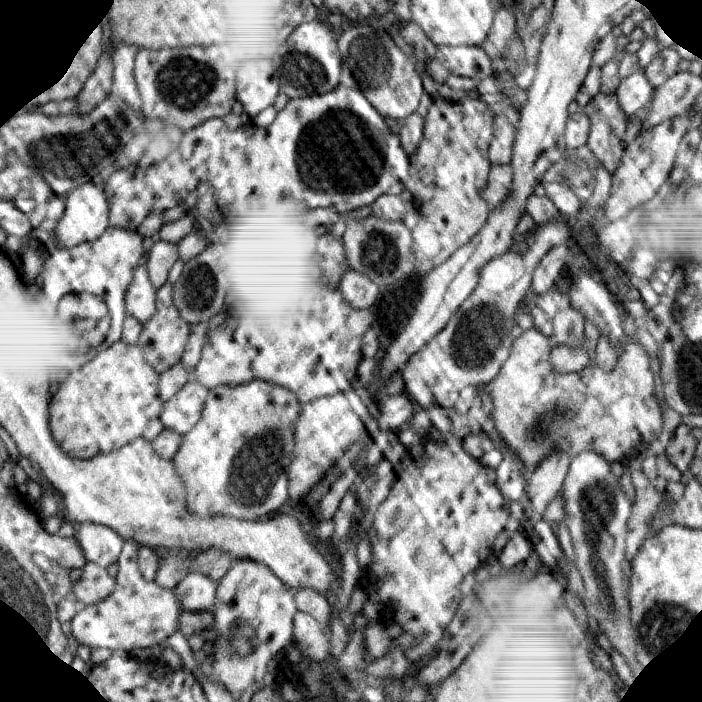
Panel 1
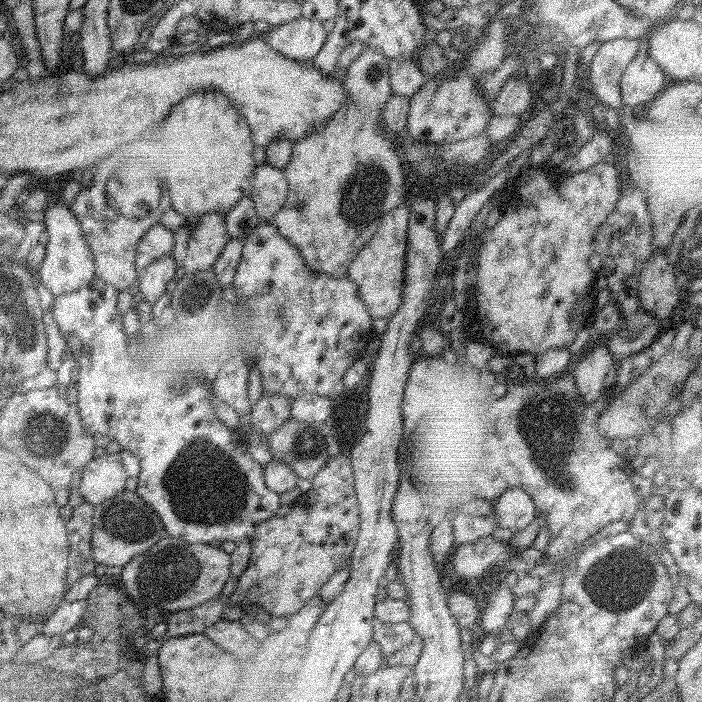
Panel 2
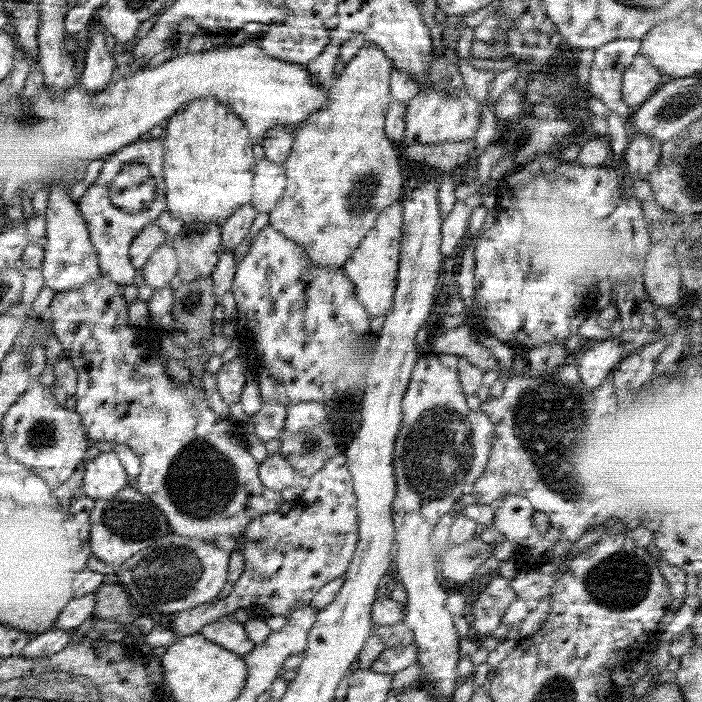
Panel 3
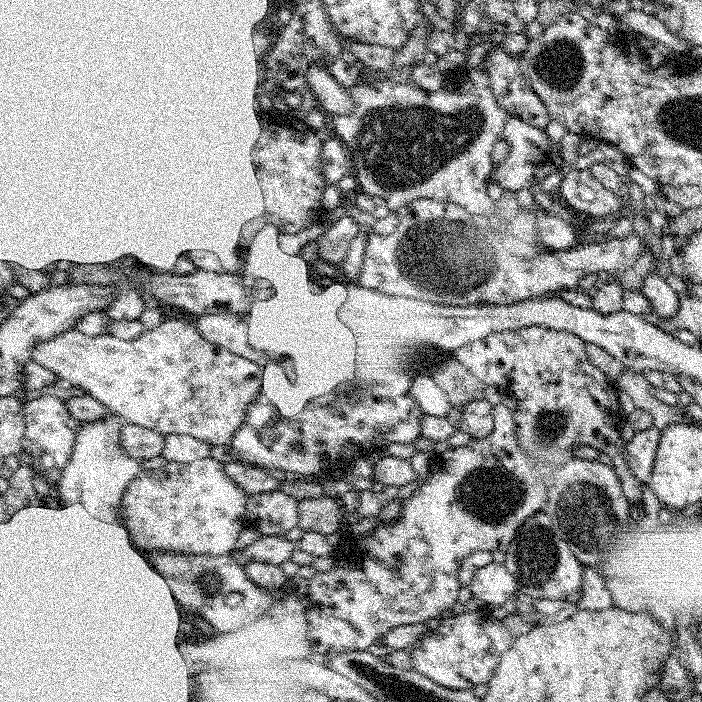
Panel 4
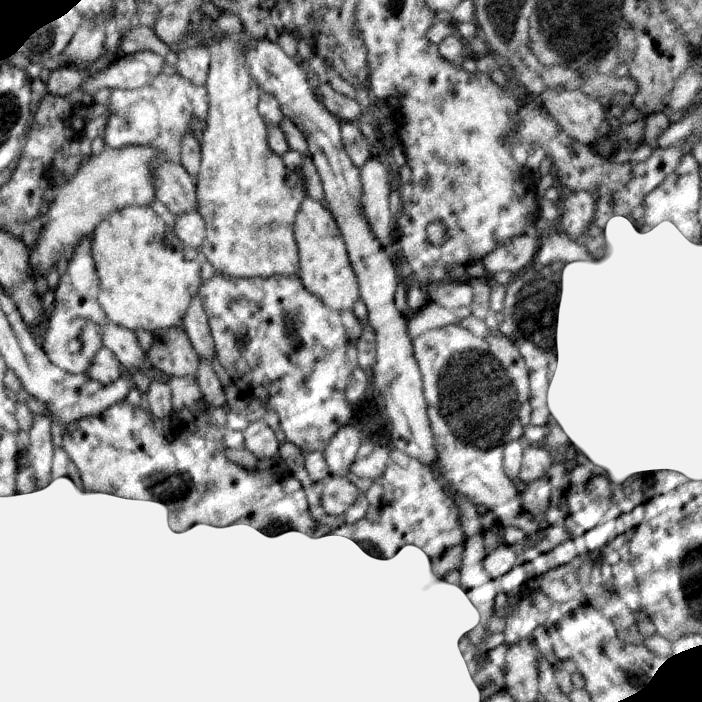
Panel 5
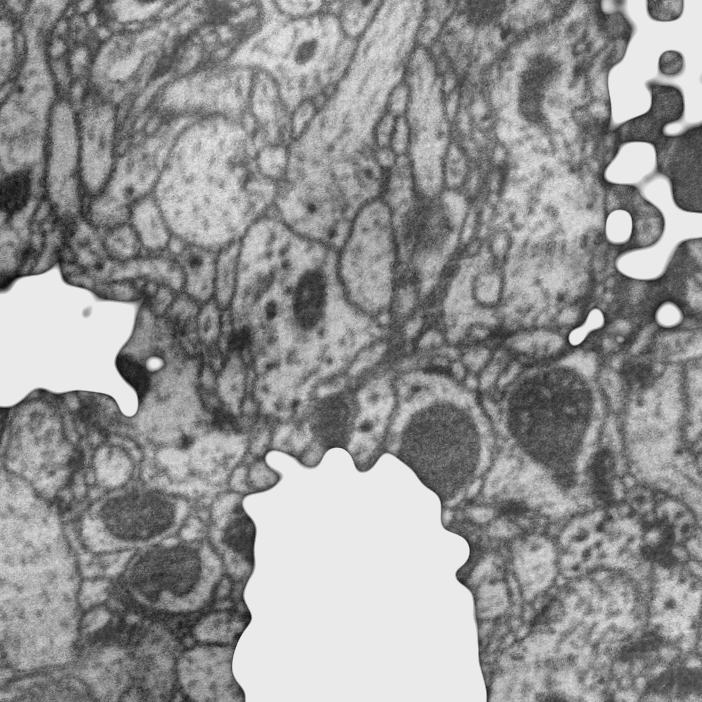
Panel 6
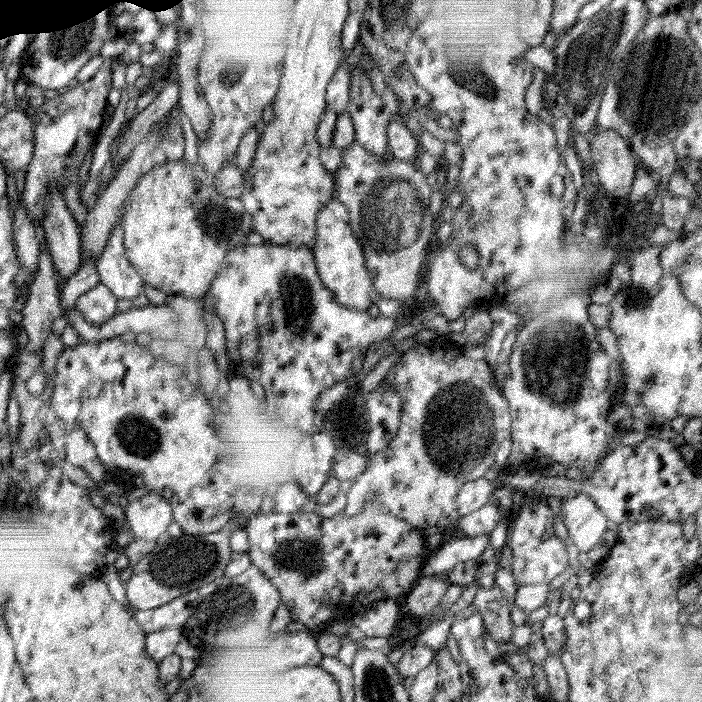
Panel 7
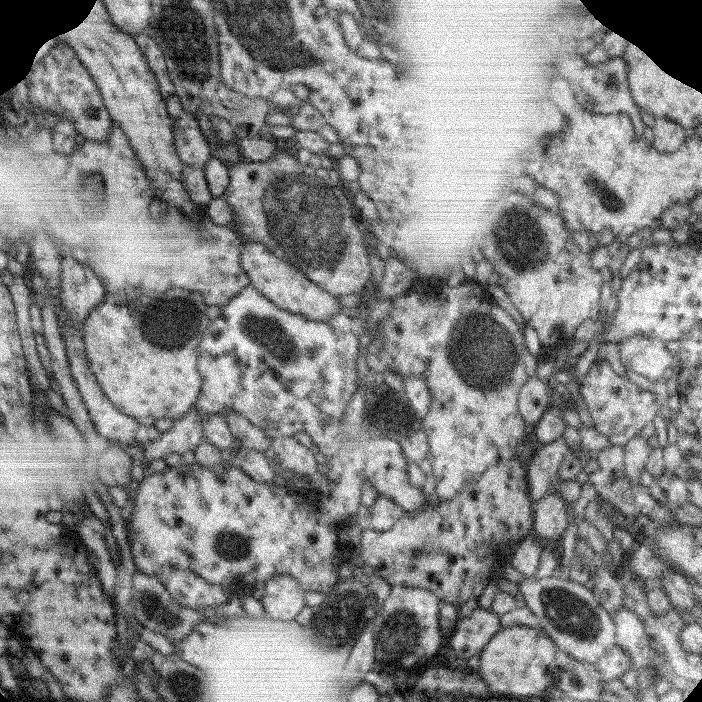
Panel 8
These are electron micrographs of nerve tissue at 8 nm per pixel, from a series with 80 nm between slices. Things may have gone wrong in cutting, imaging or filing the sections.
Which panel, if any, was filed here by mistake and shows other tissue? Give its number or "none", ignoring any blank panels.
none

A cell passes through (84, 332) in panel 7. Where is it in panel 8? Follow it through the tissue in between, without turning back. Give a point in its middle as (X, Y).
(285, 373)

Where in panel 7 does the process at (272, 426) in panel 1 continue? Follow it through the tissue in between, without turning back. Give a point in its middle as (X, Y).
(287, 187)

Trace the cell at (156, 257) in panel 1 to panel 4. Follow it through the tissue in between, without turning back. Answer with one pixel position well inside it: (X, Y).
(273, 549)

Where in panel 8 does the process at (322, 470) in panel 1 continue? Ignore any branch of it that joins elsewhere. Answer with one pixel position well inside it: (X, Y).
(279, 281)

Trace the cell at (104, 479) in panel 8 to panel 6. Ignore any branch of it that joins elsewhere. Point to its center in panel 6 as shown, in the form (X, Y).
(122, 243)

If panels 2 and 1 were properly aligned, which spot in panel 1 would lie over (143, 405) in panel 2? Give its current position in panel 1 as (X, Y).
(235, 169)

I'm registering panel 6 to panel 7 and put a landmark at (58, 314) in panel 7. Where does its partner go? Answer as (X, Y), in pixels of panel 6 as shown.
(76, 244)

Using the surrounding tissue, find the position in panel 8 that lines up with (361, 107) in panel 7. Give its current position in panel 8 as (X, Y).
(218, 147)

